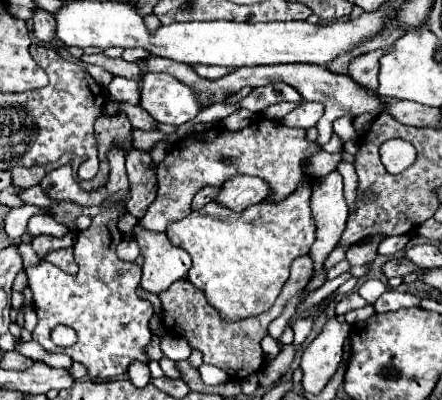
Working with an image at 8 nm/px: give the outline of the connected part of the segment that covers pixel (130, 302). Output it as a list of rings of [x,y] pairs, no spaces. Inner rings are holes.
[[[124,207],[104,209],[92,219],[92,225],[86,231],[78,233],[73,246],[79,267],[76,275],[65,274],[47,261],[40,261],[36,267],[26,269],[28,283],[34,293],[34,311],[38,315],[38,325],[32,331],[32,339],[50,353],[64,353],[74,361],[84,363],[94,379],[124,375],[130,361],[150,361],[146,353],[146,347],[152,343],[148,319],[154,309],[150,301],[142,301],[136,295],[142,271],[134,263],[124,263],[116,257],[112,235],[108,233],[108,227],[116,227],[118,217],[124,211]],[[58,323],[76,331],[78,341],[72,347],[54,347],[50,341],[50,329]]]

